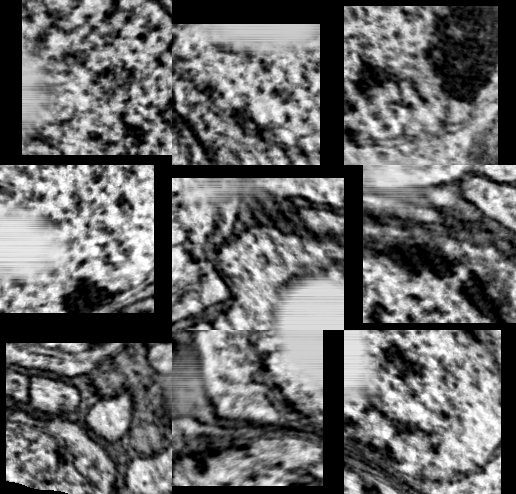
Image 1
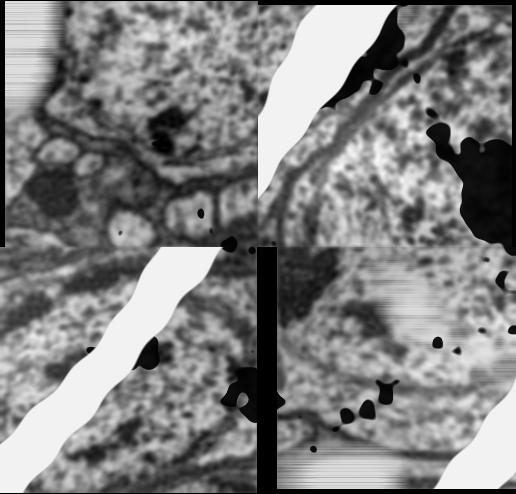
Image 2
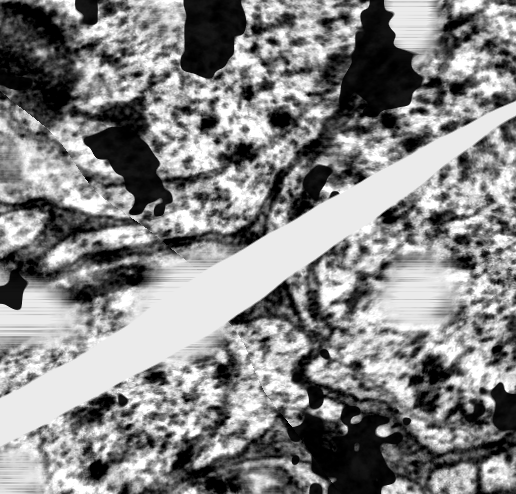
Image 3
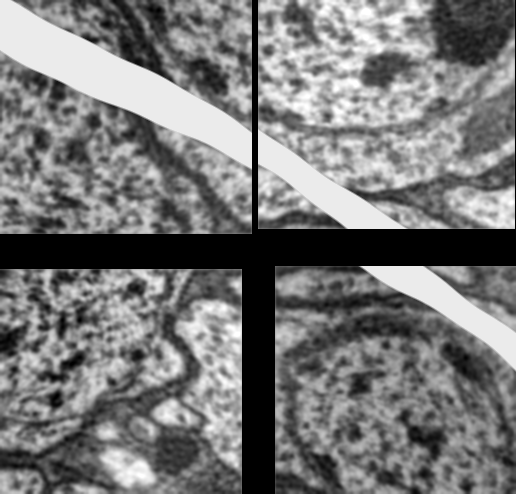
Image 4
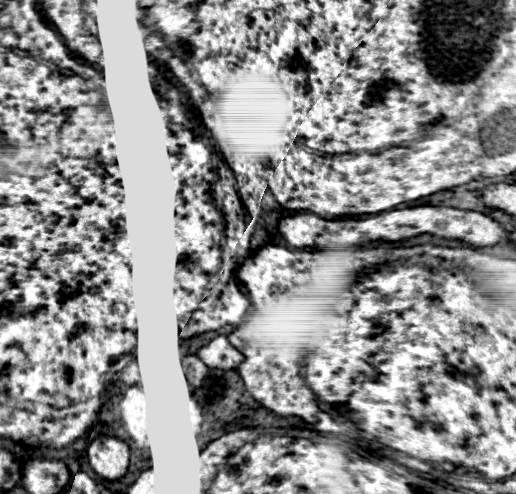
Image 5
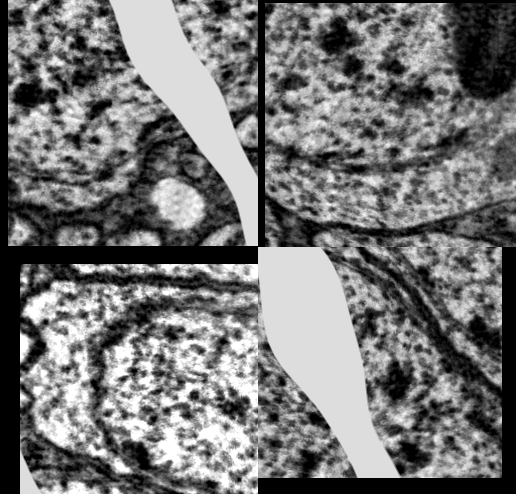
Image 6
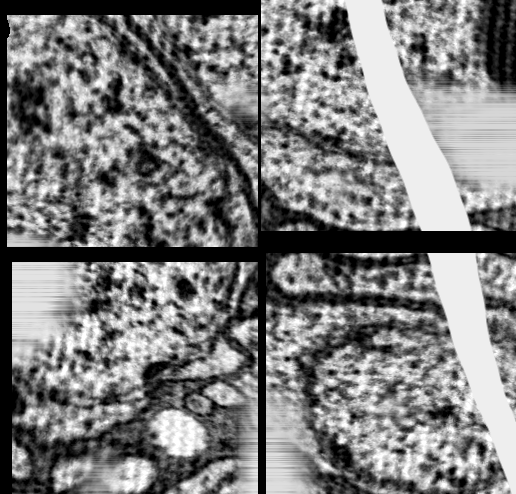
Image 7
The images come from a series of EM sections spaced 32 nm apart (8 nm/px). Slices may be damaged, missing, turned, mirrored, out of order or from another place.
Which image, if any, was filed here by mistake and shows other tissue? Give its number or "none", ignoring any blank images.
none

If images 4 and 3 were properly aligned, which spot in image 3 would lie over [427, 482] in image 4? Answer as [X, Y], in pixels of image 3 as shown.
[85, 459]

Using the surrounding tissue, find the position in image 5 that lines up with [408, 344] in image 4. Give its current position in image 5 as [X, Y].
[430, 277]

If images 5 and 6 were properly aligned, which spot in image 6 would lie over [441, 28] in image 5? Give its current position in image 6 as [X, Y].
[479, 33]

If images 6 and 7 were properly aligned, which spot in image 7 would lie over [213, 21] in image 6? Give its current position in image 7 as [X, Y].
[177, 298]

